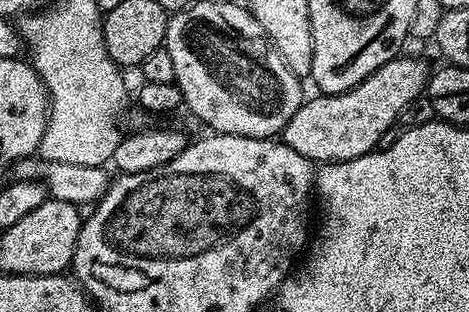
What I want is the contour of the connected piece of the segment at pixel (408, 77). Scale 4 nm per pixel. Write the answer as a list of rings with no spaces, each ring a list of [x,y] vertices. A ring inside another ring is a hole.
[[[398,56],[392,58],[387,64],[383,64],[371,76],[367,76],[355,88],[351,88],[342,94],[322,94],[318,93],[317,98],[302,101],[301,107],[287,120],[287,124],[281,130],[280,141],[285,142],[299,156],[309,159],[314,164],[324,164],[326,162],[346,162],[355,160],[364,154],[372,154],[381,145],[383,132],[395,124],[397,114],[411,104],[411,100],[422,97],[426,93],[429,85],[431,66],[428,66],[421,58],[405,58]]]

